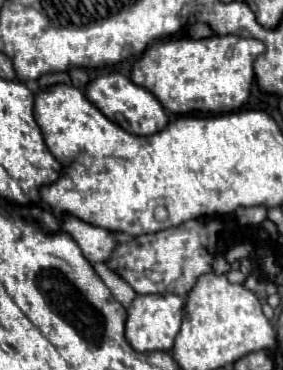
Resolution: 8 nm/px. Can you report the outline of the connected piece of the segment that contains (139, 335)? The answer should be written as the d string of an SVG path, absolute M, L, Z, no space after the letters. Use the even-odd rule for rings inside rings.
M137 295L127 307L125 337L135 351L169 351L181 325L183 299L177 295Z

